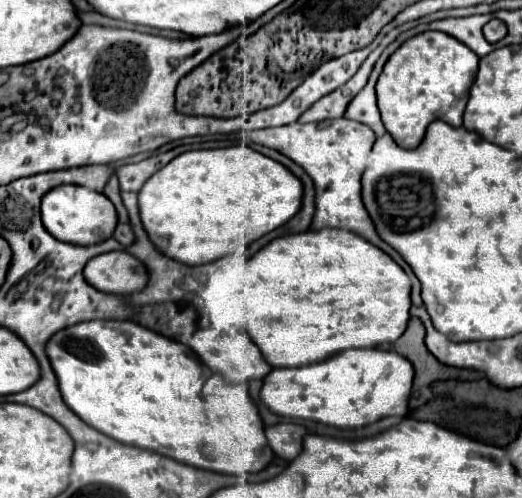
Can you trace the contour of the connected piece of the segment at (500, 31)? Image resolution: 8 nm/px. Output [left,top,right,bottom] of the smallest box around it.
[484,18,506,42]

